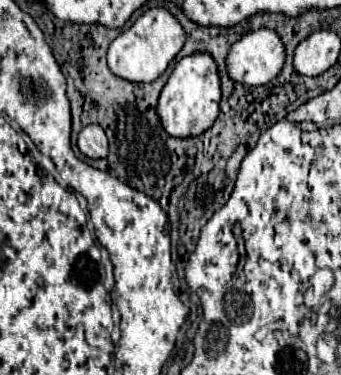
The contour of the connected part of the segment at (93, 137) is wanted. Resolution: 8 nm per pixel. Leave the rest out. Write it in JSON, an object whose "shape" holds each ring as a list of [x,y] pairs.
{"shape":[[[89,124],[79,132],[77,138],[77,146],[79,150],[87,156],[87,158],[105,158],[107,156],[107,136],[103,132],[103,128],[99,124]]]}

